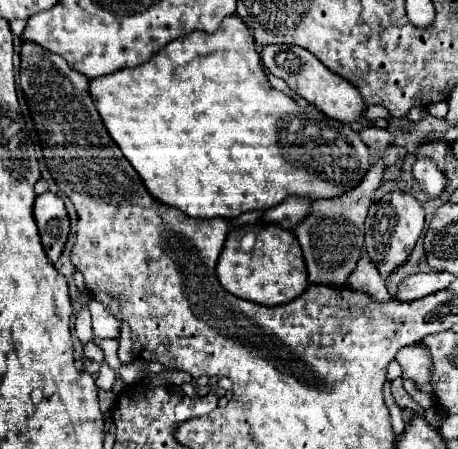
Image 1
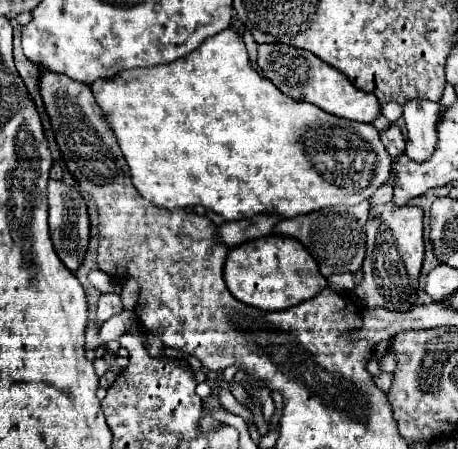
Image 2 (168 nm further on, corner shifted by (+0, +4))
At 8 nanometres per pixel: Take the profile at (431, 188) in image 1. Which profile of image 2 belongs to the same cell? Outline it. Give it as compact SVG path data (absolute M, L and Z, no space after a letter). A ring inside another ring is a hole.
M411 99L403 105L407 123L407 149L405 155L415 161L427 161L437 145L437 121L441 107L433 101Z

